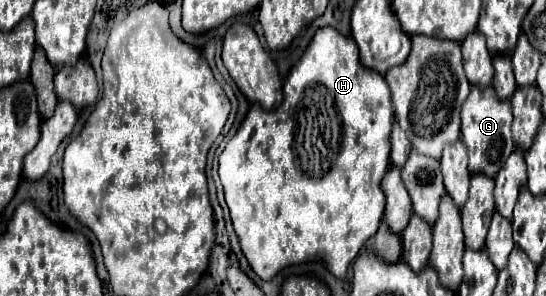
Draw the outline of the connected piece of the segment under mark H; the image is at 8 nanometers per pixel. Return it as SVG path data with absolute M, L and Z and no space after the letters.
M329 26L319 28L315 32L315 36L311 38L303 56L291 68L291 72L285 80L285 86L283 86L283 104L273 112L263 110L257 104L253 104L249 108L249 112L247 112L243 124L239 126L237 134L227 142L225 150L219 154L219 178L221 178L223 188L225 188L225 200L227 200L227 206L231 210L231 220L233 220L235 232L239 236L241 250L247 256L251 268L255 270L255 274L261 280L271 280L279 270L293 266L293 264L301 264L307 258L311 260L317 254L325 258L327 268L335 274L335 278L345 278L349 264L359 256L363 244L377 232L377 226L379 226L381 216L383 216L385 198L379 190L379 184L381 184L385 170L389 168L389 132L391 132L393 116L395 116L395 110L393 110L393 104L391 104L391 98L389 98L389 88L387 88L385 78L381 74L369 70L369 68L363 68L359 54L357 54L357 46L353 46L353 38L343 36L341 32L337 32Z

